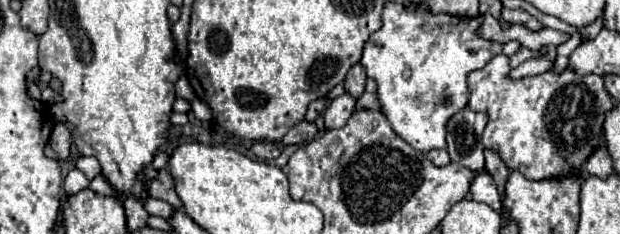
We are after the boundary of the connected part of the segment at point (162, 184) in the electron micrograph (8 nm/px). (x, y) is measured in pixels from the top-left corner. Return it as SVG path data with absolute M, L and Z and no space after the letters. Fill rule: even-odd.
M160 169L158 175L150 181L148 193L150 193L150 197L168 201L174 209L182 209L182 201L178 199L178 195L174 191L174 181L172 181L172 177L170 177L170 173L166 169Z

